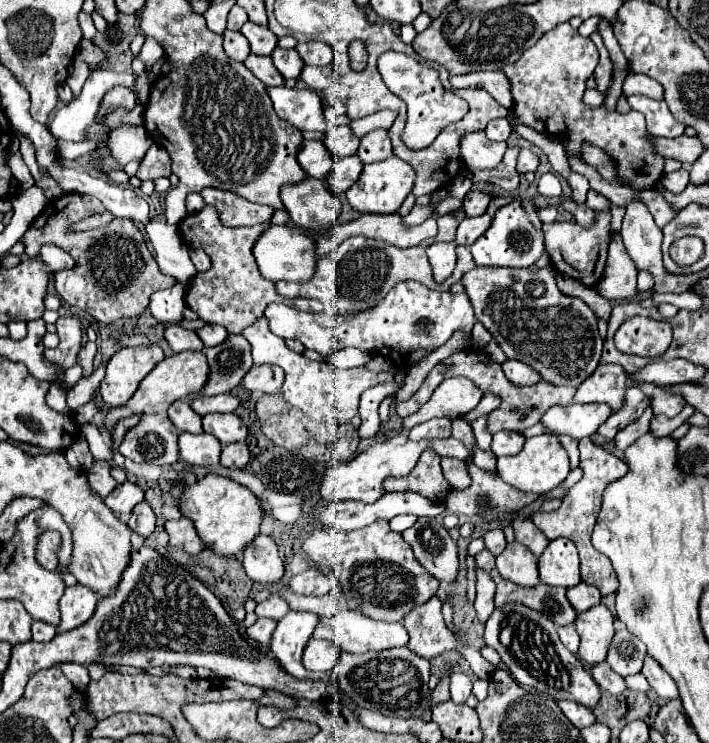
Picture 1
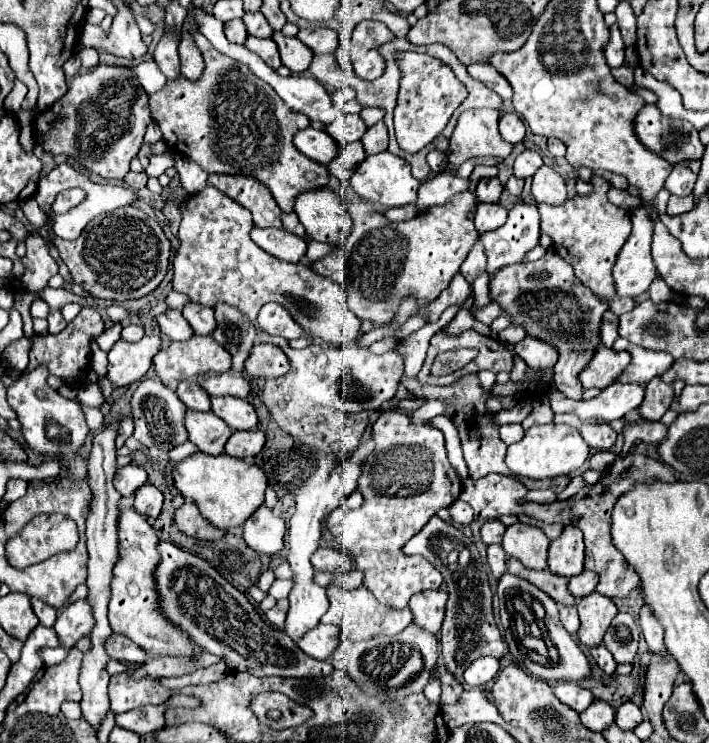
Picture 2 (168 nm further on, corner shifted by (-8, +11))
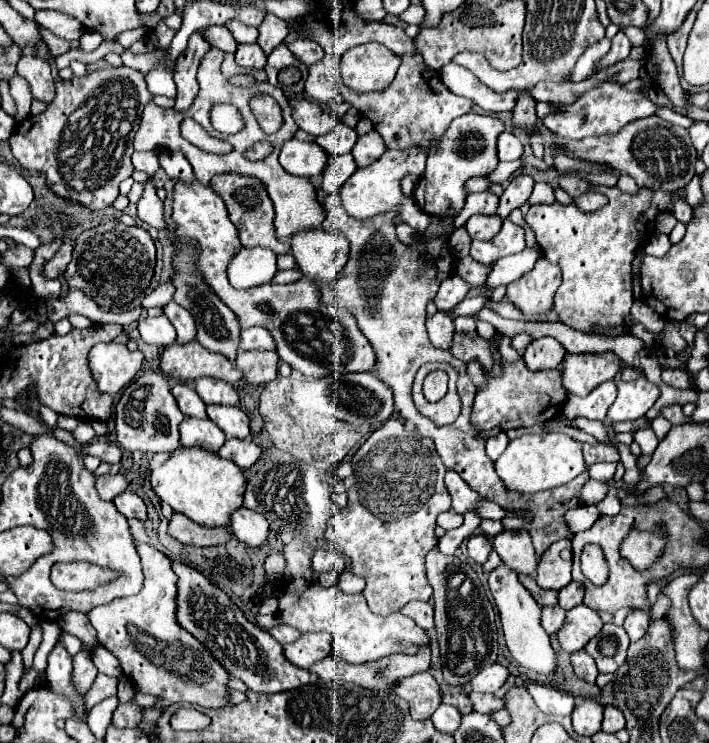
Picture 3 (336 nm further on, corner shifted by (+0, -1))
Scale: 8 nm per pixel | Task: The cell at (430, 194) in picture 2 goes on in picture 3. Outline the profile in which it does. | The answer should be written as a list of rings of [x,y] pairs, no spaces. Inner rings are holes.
[[[463,114],[455,118],[451,126],[445,130],[441,140],[429,148],[427,168],[419,176],[419,182],[413,192],[413,200],[417,206],[431,216],[445,218],[457,216],[465,204],[465,182],[469,178],[487,176],[491,174],[499,160],[497,160],[497,138],[505,130],[503,122],[493,116],[479,116],[479,114]]]

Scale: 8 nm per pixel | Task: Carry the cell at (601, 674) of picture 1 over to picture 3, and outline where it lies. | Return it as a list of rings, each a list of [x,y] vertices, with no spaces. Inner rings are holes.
[[[585,650],[571,654],[571,666],[573,666],[573,672],[581,680],[585,680],[589,684],[595,684],[595,678],[597,678],[599,672],[597,672],[597,666],[593,664],[593,658]]]

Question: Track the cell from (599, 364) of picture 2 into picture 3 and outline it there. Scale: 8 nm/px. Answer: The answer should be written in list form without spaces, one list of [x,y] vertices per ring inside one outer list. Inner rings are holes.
[[[613,352],[603,354],[567,354],[561,362],[565,390],[575,396],[587,396],[599,384],[613,380],[621,360]]]

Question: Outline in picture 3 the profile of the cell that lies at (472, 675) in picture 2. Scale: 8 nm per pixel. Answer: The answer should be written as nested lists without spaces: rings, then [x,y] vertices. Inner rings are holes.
[[[491,664],[483,668],[475,678],[471,678],[471,686],[475,692],[497,692],[509,678],[509,670],[501,664]]]

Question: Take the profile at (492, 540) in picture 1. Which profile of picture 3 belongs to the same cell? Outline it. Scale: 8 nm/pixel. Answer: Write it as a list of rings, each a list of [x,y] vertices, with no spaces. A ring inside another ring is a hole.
[[[477,534],[477,536],[471,536],[469,542],[467,542],[467,552],[469,552],[469,558],[475,560],[477,564],[485,564],[489,552],[493,550],[491,542],[483,536],[483,534]]]

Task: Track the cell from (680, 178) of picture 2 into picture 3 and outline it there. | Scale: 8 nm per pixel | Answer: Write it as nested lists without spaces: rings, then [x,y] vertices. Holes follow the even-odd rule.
[[[675,198],[675,202],[673,202],[673,216],[675,216],[679,222],[689,224],[689,222],[693,220],[693,208],[691,208],[685,200]]]

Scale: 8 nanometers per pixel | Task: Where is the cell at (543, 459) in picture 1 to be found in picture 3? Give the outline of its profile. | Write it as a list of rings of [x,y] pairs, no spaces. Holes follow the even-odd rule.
[[[551,432],[545,436],[523,434],[509,442],[507,450],[495,462],[495,470],[509,490],[529,492],[529,494],[551,490],[561,484],[567,484],[569,480],[573,480],[575,476],[579,476],[585,470],[581,442],[577,442],[571,436],[561,434],[561,432]]]

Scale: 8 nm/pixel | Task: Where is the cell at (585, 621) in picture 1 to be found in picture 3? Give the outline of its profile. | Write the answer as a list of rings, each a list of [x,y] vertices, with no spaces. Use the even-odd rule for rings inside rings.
[[[585,604],[571,608],[565,616],[563,626],[557,632],[557,640],[565,652],[583,650],[585,644],[603,628],[603,622],[595,610]]]

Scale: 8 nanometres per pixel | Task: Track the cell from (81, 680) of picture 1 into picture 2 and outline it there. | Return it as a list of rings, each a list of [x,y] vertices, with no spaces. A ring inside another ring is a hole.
[[[59,646],[59,648],[47,648],[45,652],[43,652],[43,662],[45,664],[57,664],[57,662],[61,662],[61,660],[65,660],[69,656],[69,650],[67,648],[63,648],[63,646]]]

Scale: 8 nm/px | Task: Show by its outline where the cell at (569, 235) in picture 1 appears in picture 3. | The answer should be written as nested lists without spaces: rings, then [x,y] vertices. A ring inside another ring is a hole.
[[[563,174],[559,184],[571,198],[595,190],[605,194],[609,204],[591,214],[581,212],[575,204],[563,206],[559,202],[529,208],[525,220],[535,230],[543,256],[563,272],[563,284],[555,294],[555,310],[563,324],[583,332],[593,326],[625,326],[623,316],[629,314],[633,304],[631,262],[637,248],[645,246],[647,238],[653,234],[657,216],[673,210],[673,194],[649,188],[641,188],[637,194],[627,194],[617,186],[589,186],[583,176],[575,174]]]

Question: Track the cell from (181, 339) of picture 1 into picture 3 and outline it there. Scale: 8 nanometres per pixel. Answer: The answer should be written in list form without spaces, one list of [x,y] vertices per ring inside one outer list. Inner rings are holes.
[[[157,316],[157,318],[141,318],[139,320],[139,334],[145,342],[157,344],[157,346],[171,346],[175,344],[175,328],[167,320],[167,316]]]

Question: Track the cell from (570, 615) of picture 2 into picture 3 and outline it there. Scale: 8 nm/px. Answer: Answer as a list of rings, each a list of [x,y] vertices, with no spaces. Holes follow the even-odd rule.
[[[545,606],[541,612],[541,626],[547,634],[557,634],[557,628],[561,628],[565,620],[565,610],[561,606]]]

